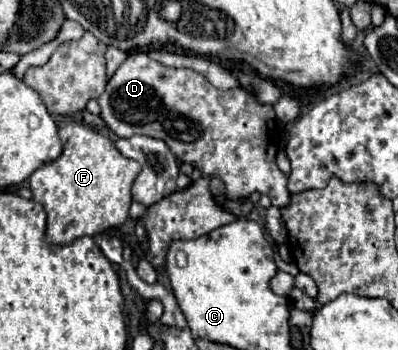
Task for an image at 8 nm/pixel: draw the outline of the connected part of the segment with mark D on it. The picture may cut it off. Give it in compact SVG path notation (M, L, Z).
M137 51L131 53L113 73L105 93L99 97L99 107L101 107L101 117L117 137L147 135L165 141L179 161L187 161L193 167L199 167L203 175L213 175L223 179L229 199L241 199L241 197L249 197L251 193L259 192L269 195L272 205L277 207L287 205L289 201L287 175L283 175L275 163L275 153L277 153L275 111L271 105L257 103L241 87L219 91L193 69L171 69L151 59L147 53Z

